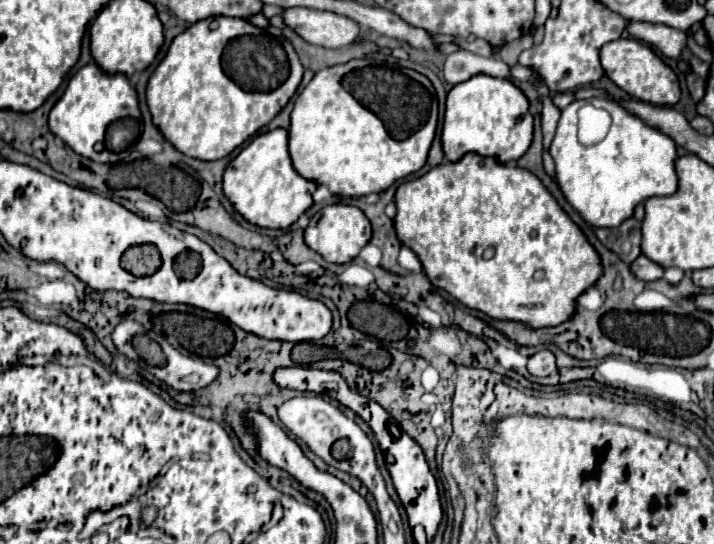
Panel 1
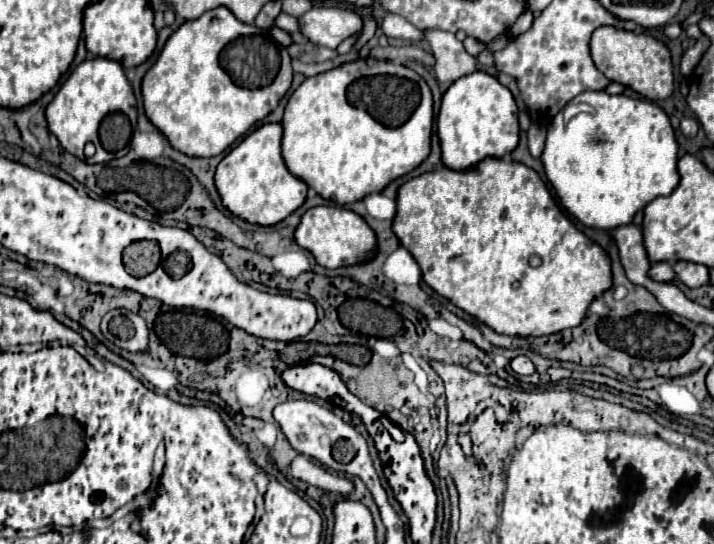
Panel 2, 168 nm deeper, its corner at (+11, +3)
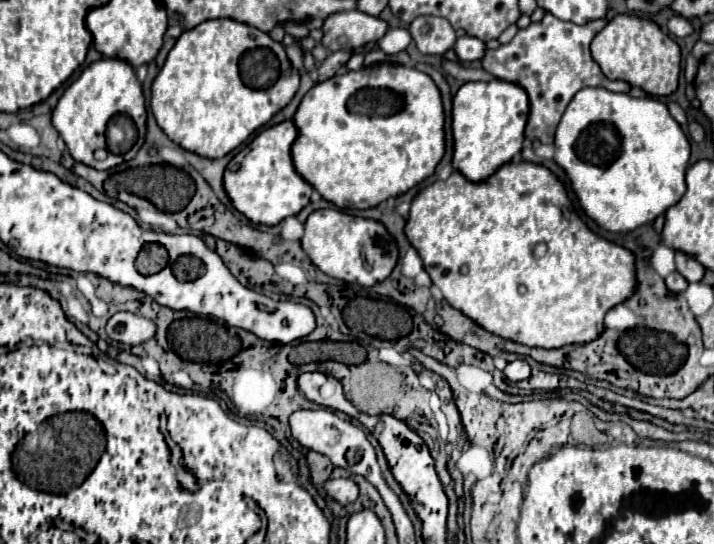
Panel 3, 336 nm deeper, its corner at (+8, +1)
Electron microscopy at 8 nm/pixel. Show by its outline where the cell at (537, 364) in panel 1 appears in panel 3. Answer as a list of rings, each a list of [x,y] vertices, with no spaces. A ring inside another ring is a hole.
[[[516,359],[516,361],[512,361],[512,363],[506,365],[504,375],[506,375],[508,381],[528,379],[528,377],[530,377],[530,365],[528,365],[524,359]]]

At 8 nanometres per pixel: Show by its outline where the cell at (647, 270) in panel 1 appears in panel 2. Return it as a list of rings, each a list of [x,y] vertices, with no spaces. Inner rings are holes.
[[[663,261],[663,263],[653,263],[649,275],[651,275],[655,281],[663,281],[663,283],[675,279],[675,271],[673,271],[671,265],[665,263],[665,261]]]

